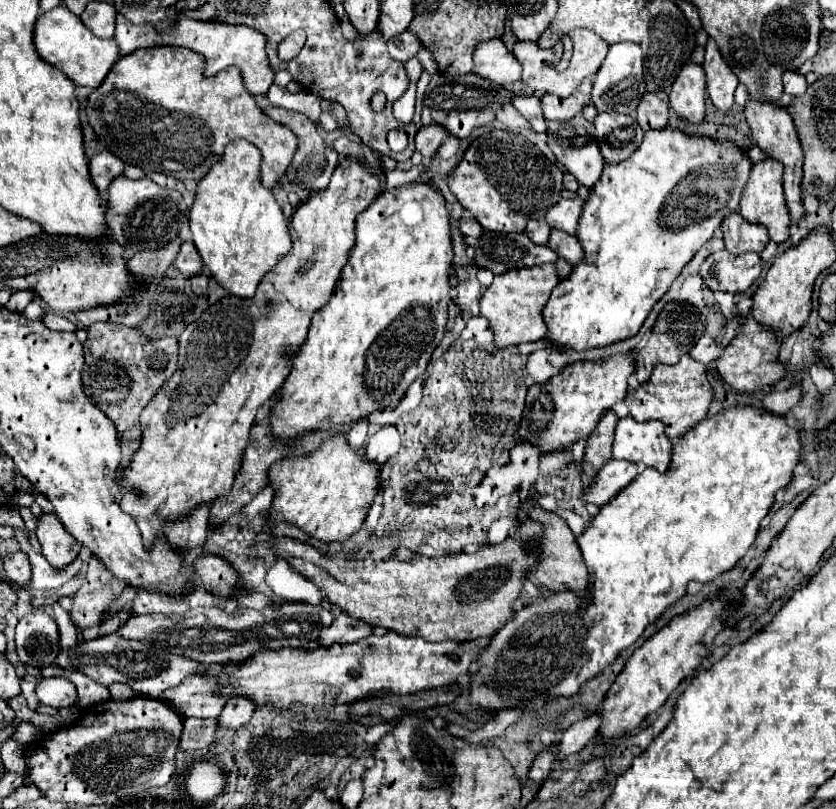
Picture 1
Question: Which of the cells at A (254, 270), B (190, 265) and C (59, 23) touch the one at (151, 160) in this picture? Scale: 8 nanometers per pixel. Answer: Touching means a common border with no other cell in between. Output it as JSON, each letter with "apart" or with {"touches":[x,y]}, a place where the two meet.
{"A":{"touches":[259,160]},"B":"apart","C":{"touches":[108,73]}}

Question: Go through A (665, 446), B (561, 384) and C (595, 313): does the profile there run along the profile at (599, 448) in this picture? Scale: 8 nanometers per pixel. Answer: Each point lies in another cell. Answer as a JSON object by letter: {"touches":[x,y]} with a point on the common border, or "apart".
{"A":{"touches":[613,438]},"B":{"touches":[598,422]},"C":"apart"}

